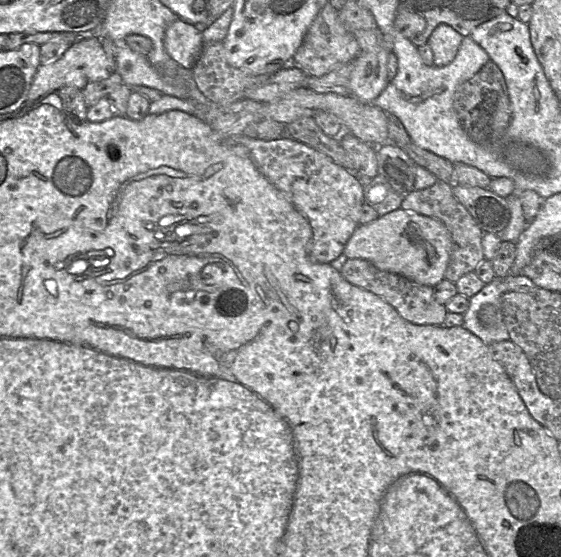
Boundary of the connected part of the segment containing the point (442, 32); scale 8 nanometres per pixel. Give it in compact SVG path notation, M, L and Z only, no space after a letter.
M439 25L430 35L427 44L433 51L433 65L442 67L455 58L463 36L448 25Z

